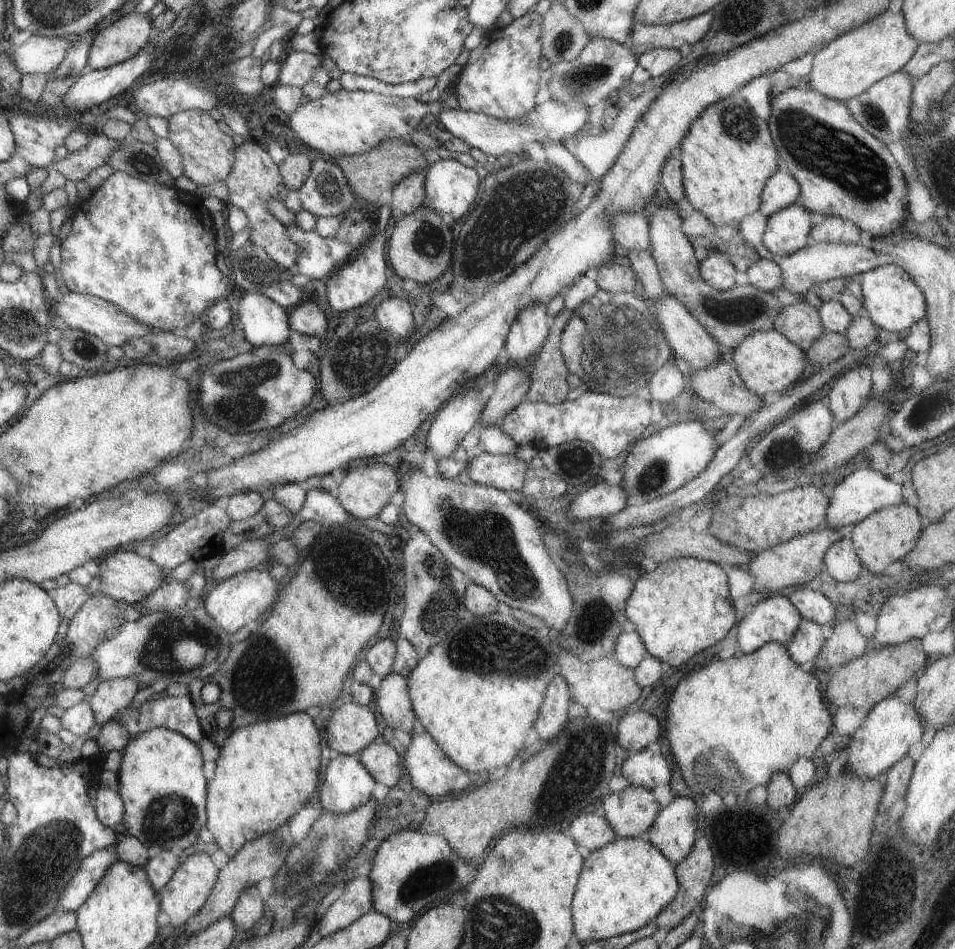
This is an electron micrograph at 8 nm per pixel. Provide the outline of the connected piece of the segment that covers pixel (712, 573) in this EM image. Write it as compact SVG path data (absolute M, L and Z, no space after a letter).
M697 558L669 559L647 567L645 574L633 584L624 606L626 620L635 625L634 632L644 645L646 655L667 662L669 666L681 666L701 650L710 648L723 639L735 624L733 600L729 598L722 566Z

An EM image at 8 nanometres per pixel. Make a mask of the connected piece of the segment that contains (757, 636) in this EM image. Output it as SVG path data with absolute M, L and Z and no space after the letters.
M768 596L751 606L737 622L737 653L748 654L763 643L786 644L801 622L800 615L785 596Z

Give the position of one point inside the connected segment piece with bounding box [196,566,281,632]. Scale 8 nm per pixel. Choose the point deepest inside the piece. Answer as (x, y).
(237, 601)

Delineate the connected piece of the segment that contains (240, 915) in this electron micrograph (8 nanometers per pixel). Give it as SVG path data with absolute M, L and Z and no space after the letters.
M249 886L239 892L235 905L230 913L230 918L235 924L235 929L248 932L255 926L255 922L260 920L265 914L266 906L259 896L256 886Z

